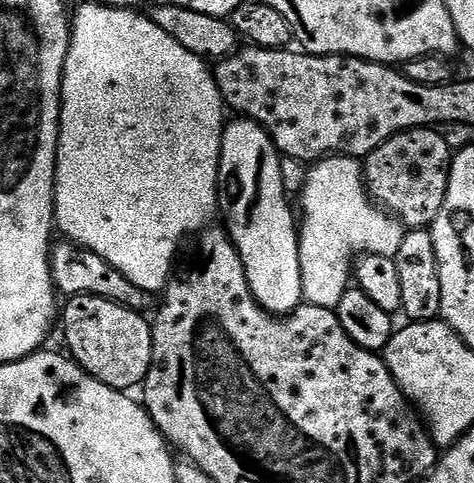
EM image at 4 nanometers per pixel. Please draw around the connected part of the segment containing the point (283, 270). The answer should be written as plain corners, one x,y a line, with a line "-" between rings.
240,116
239,121
228,120
223,127
223,138
219,144
219,179
217,182
217,209
227,222
225,228
231,242
241,255
245,267
245,279
255,301
266,313
286,315
295,312
304,304
301,283
301,259
299,258
299,226
297,213
287,202
287,185
283,182
284,158
273,139
256,121

